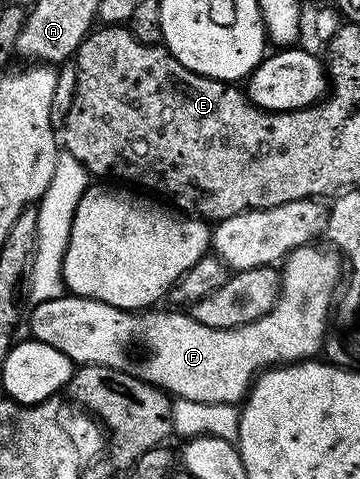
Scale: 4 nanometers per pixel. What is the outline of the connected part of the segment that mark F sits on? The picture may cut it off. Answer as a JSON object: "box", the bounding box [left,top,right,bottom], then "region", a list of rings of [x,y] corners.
{"box":[29,243,344,405],"region":[[[313,243],[304,244],[281,261],[276,302],[266,314],[239,328],[204,326],[182,310],[127,310],[108,306],[108,302],[63,294],[29,309],[29,335],[40,342],[48,342],[48,346],[56,346],[56,350],[60,350],[60,354],[68,354],[68,358],[73,360],[75,365],[99,364],[123,370],[131,367],[130,348],[142,344],[146,353],[143,354],[138,368],[136,367],[136,372],[149,384],[155,384],[163,392],[180,400],[237,405],[245,401],[256,377],[263,370],[271,366],[297,364],[317,357],[323,351],[328,321],[332,316],[332,305],[340,288],[340,277],[344,268],[343,265],[342,268],[338,265],[340,256],[337,251],[329,247],[314,247]]]}

